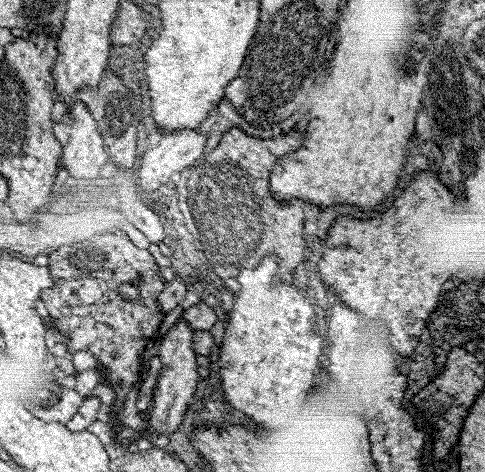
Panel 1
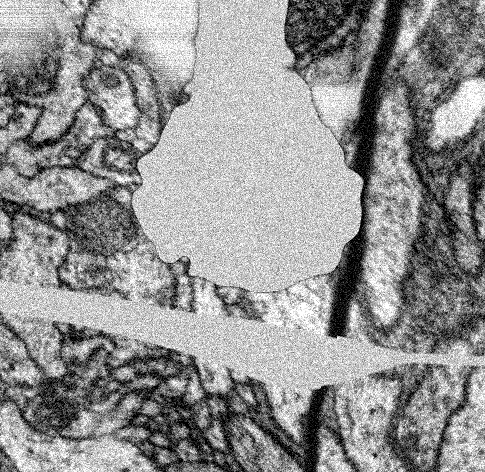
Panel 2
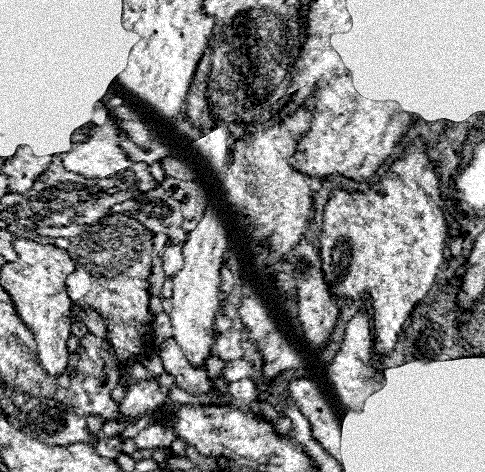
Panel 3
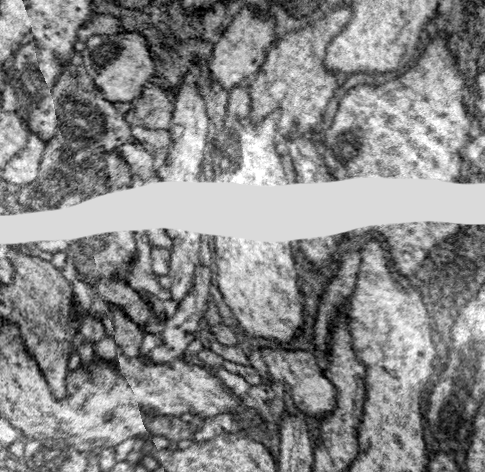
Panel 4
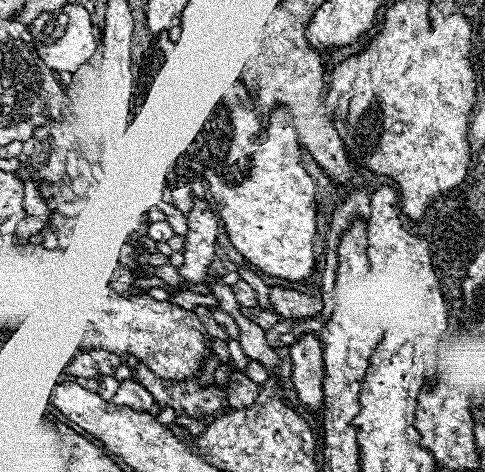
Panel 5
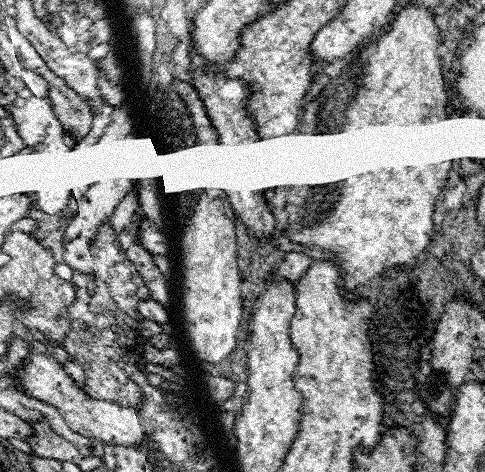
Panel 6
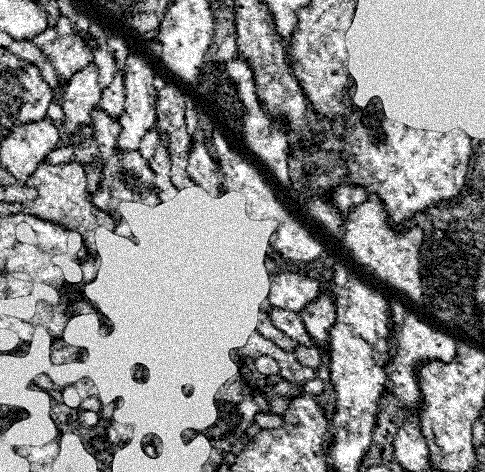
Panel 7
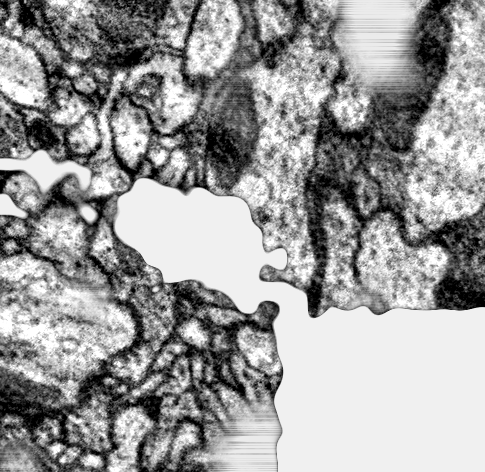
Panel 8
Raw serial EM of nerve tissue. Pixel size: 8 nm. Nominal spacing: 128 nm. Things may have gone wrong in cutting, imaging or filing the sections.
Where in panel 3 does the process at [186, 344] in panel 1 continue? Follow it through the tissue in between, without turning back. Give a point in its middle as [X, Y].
[207, 243]

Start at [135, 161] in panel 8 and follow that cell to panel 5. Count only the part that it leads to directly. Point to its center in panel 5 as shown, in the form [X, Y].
[44, 158]

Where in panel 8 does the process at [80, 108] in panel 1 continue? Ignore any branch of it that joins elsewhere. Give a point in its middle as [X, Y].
[159, 87]

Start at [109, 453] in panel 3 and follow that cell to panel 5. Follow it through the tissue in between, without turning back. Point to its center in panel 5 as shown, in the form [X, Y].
[107, 362]

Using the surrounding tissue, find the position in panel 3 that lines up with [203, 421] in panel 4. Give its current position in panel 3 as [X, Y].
[209, 459]

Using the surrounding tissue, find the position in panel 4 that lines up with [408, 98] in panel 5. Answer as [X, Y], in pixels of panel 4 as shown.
[406, 111]

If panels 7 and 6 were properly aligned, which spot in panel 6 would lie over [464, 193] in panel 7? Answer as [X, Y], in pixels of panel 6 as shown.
[435, 238]

